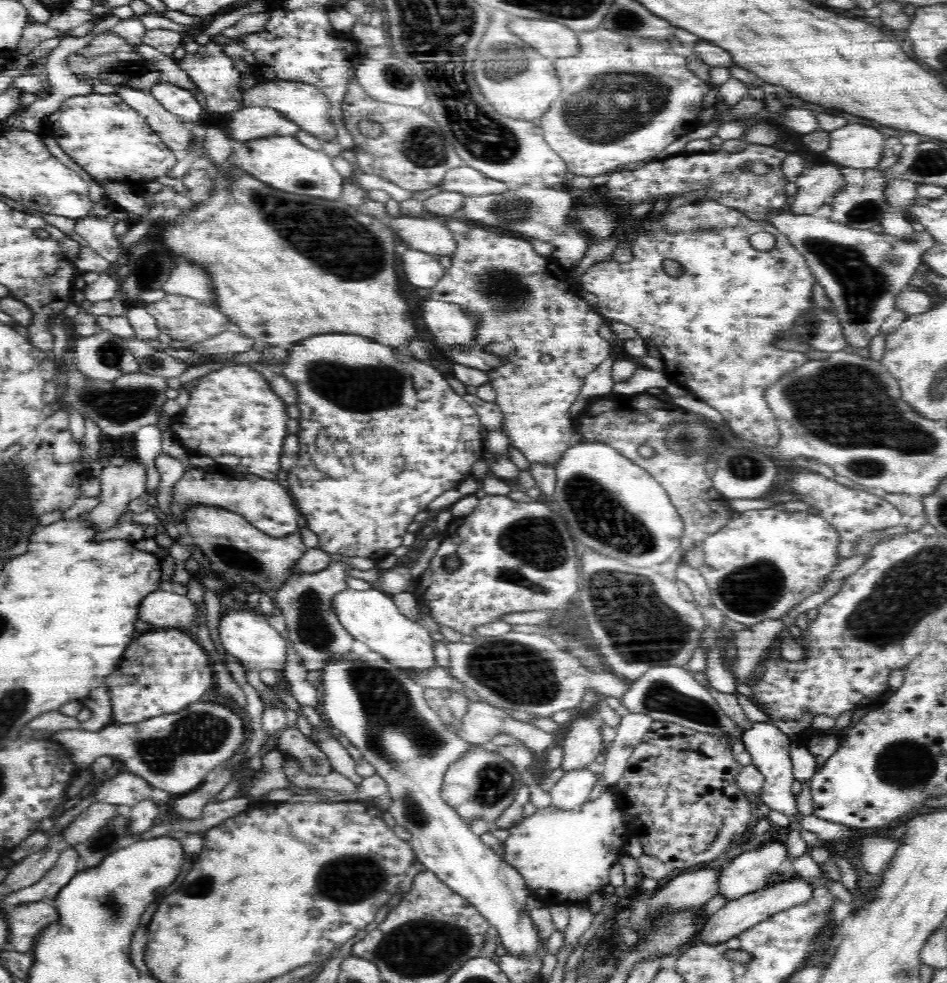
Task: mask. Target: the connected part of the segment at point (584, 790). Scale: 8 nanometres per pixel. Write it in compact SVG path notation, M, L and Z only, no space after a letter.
M588 768L565 772L564 776L548 790L552 797L552 805L564 810L582 806L582 803L590 800L596 782L597 774L593 774Z

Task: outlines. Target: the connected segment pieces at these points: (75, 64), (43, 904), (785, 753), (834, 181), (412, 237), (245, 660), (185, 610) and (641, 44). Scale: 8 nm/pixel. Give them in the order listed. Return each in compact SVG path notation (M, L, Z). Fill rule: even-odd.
M120 50L98 53L97 55L82 55L77 51L69 53L65 57L65 66L73 76L89 84L93 84L95 80L100 78L103 82L114 86L134 87L144 91L160 84L160 82L168 82L166 74L162 74L162 71L154 63L142 58L137 52Z
M52 899L16 905L8 914L10 938L7 948L16 952L32 951L40 934L58 922L60 913Z
M772 722L752 723L750 730L744 730L741 735L746 750L752 755L752 765L764 775L762 790L759 793L760 802L767 804L770 809L783 812L789 818L798 814L796 795L792 793L794 782L793 763L790 757L790 746L793 738L780 731Z
M829 161L818 166L816 172L803 170L795 183L798 194L794 196L790 211L795 214L810 215L817 213L827 197L836 196L846 186L840 166Z
M394 218L388 222L388 228L398 232L400 238L410 244L410 248L435 256L450 256L456 248L454 235L438 218Z
M230 609L220 618L220 642L226 653L238 658L245 670L276 670L282 671L287 667L290 655L289 644L284 641L283 634L259 611L250 609Z
M168 591L151 592L142 602L139 620L148 622L156 629L178 629L180 631L194 624L194 604L186 595Z
M602 26L582 31L577 36L580 50L570 58L554 60L559 78L558 100L538 119L547 144L572 172L580 176L598 176L624 170L626 164L656 156L672 142L700 128L707 118L712 88L688 69L686 57L652 40L604 32Z

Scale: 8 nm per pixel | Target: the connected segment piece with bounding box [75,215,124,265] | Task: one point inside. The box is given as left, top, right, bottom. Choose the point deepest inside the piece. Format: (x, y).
(98, 232)

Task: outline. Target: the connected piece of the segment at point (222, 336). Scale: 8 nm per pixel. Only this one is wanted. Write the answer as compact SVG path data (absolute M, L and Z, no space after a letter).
M225 330L216 336L210 336L206 340L192 344L189 349L204 355L226 354L228 352L248 352L259 345L254 339L236 332Z

